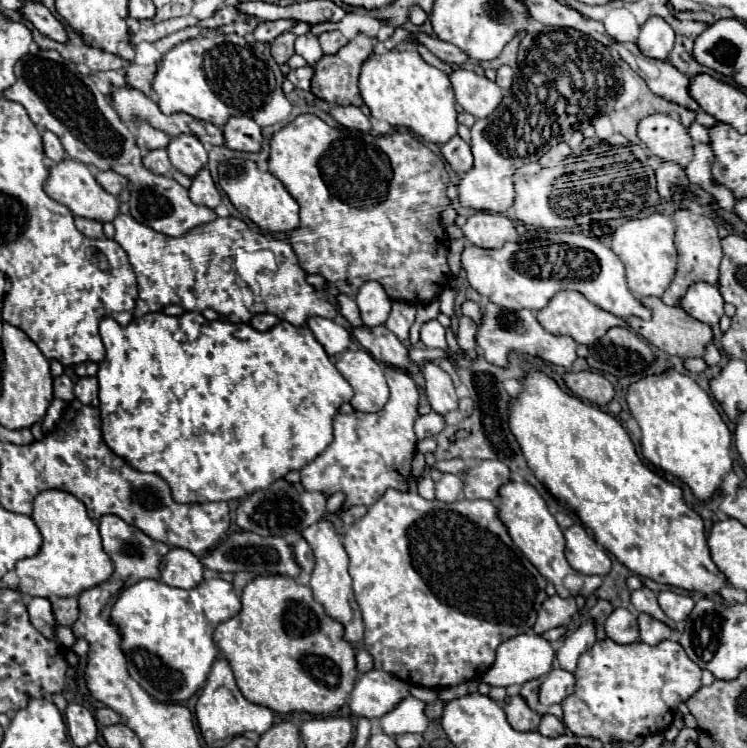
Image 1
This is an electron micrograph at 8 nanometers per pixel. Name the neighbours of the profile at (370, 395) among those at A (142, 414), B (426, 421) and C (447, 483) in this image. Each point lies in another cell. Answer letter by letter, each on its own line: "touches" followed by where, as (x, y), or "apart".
A: touches (345, 380)
B: apart
C: apart

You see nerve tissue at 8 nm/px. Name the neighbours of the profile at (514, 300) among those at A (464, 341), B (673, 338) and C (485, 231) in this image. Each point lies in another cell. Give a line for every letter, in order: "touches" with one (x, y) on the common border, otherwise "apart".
A: apart
B: touches (642, 318)
C: touches (495, 248)

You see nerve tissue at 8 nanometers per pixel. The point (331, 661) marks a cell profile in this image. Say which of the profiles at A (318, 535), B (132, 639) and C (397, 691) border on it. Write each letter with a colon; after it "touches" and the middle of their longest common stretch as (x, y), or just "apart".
A: touches (331, 616)
B: touches (225, 621)
C: touches (352, 688)

